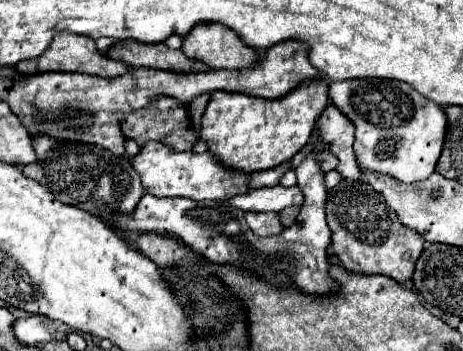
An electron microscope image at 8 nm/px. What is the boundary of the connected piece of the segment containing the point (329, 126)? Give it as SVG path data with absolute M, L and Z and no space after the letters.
M329 102L321 118L317 120L317 128L323 142L329 144L329 152L333 152L339 158L337 170L341 172L341 176L355 182L361 180L363 174L353 154L353 140L355 140L353 122L349 122L349 118L345 118L345 114L341 114L341 110L337 110L333 102Z

